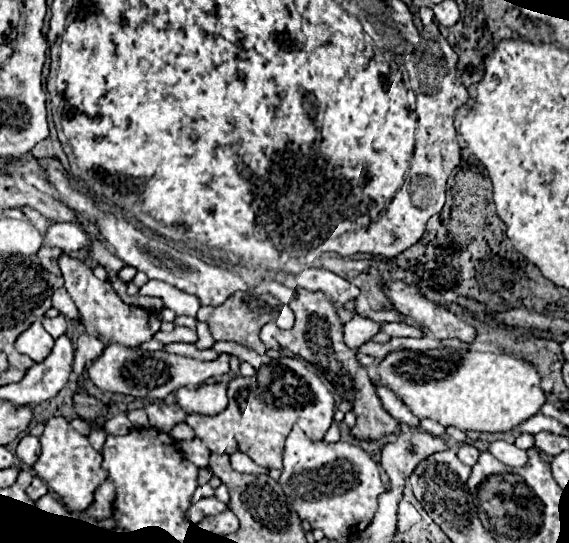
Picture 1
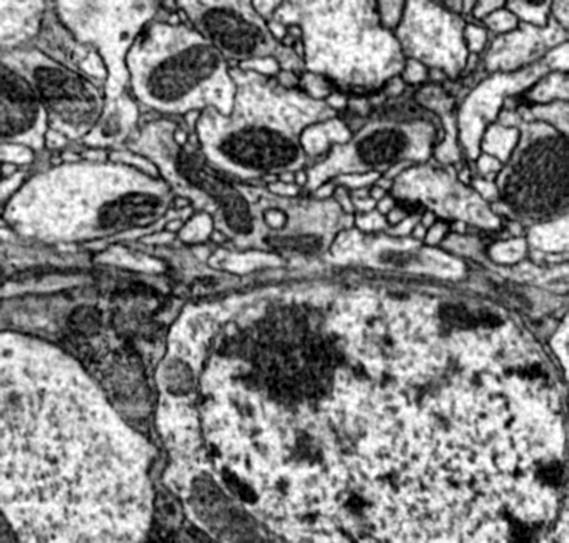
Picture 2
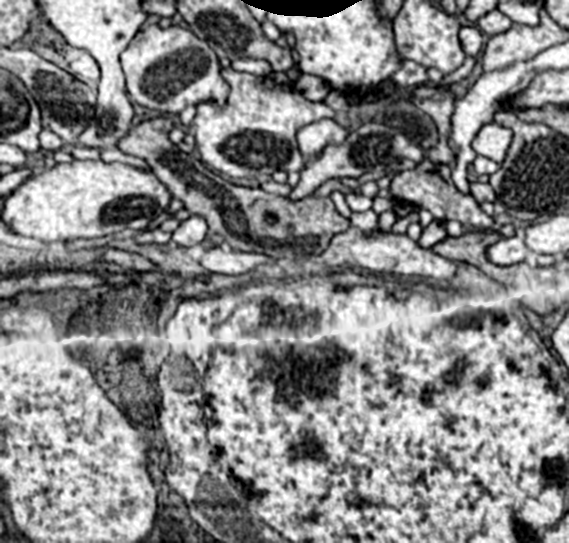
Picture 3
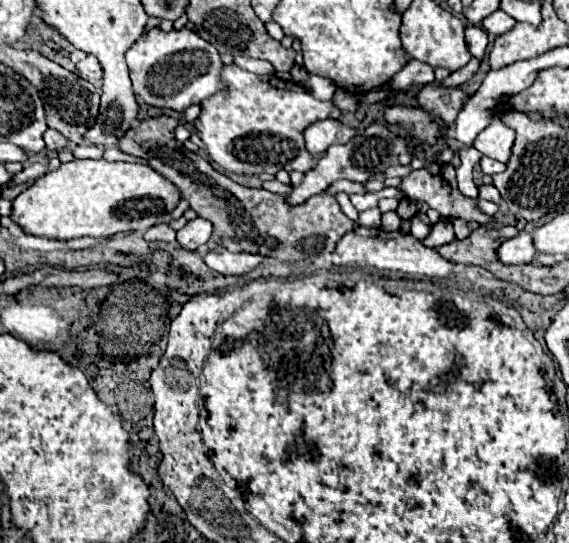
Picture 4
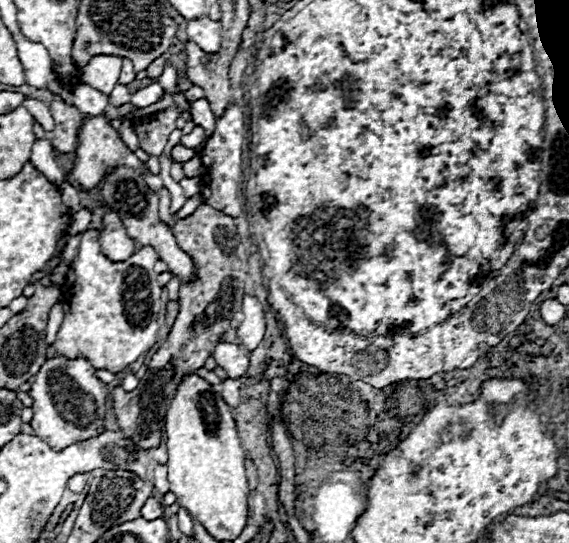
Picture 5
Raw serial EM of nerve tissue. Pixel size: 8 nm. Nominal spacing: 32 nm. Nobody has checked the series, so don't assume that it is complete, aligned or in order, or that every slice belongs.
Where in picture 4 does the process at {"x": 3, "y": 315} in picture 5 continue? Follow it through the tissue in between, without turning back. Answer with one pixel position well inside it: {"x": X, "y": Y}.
{"x": 264, "y": 4}

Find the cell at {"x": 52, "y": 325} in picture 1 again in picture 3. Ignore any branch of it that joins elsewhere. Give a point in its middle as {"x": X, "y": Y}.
{"x": 483, "y": 166}

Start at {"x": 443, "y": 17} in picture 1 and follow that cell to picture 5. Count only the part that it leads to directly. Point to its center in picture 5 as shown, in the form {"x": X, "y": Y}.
{"x": 553, "y": 309}

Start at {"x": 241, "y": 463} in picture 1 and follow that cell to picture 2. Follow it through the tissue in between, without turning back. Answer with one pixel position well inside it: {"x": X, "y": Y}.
{"x": 266, "y": 65}

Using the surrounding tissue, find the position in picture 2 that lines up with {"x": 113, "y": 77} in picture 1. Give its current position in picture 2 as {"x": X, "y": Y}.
{"x": 506, "y": 417}

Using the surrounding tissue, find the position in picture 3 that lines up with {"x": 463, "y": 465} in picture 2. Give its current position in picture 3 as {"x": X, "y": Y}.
{"x": 468, "y": 464}

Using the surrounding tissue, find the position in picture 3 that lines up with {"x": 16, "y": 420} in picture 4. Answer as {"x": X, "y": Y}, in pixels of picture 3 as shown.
{"x": 21, "y": 419}

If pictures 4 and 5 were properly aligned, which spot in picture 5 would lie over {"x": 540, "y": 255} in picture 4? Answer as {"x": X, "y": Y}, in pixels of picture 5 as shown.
{"x": 209, "y": 13}

